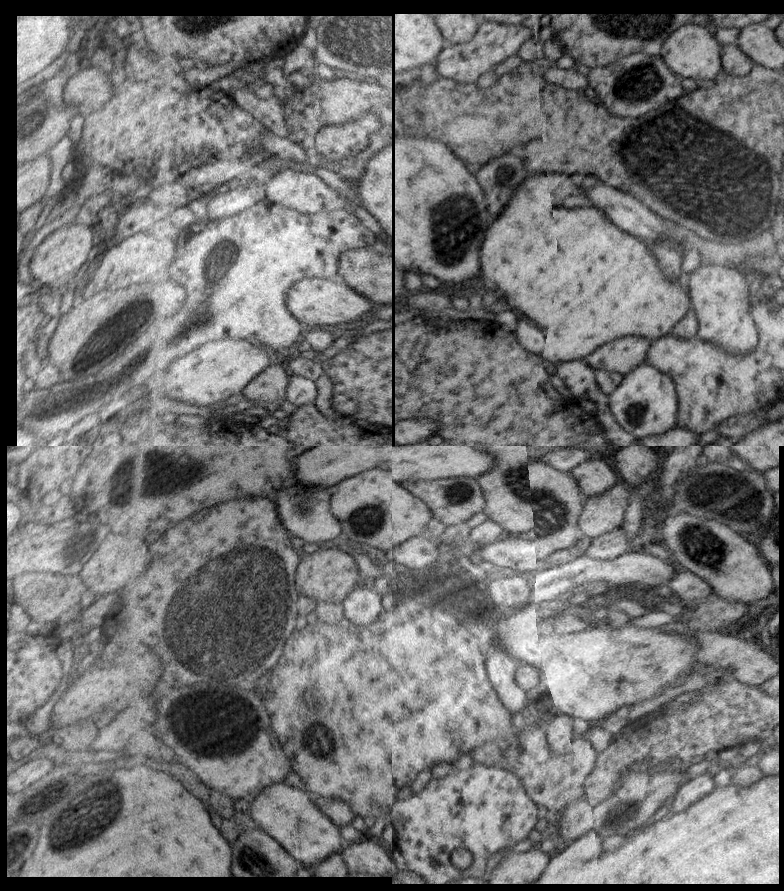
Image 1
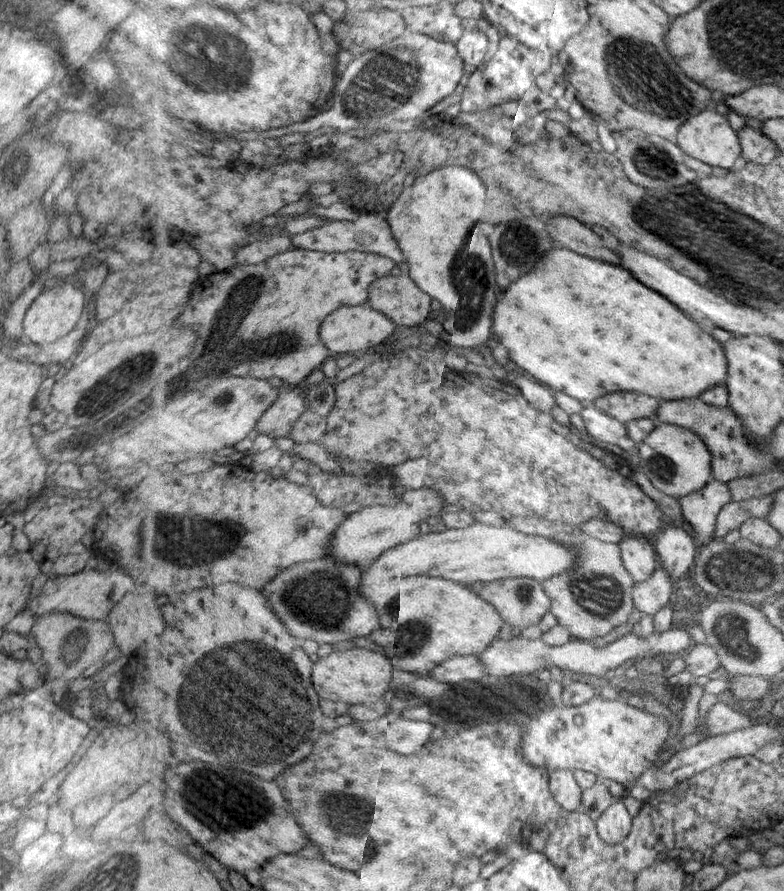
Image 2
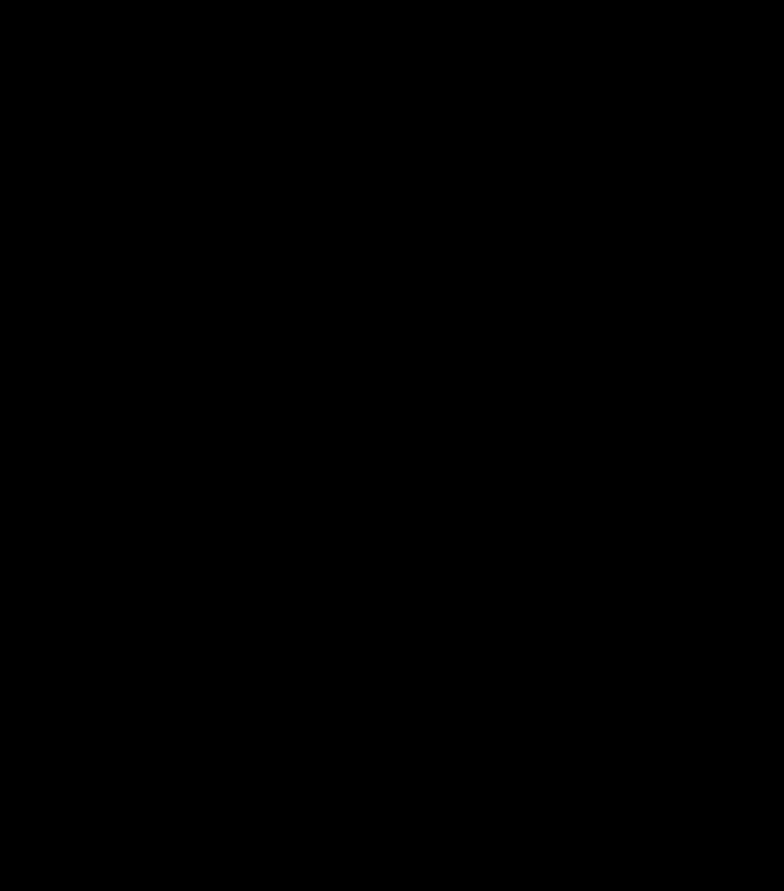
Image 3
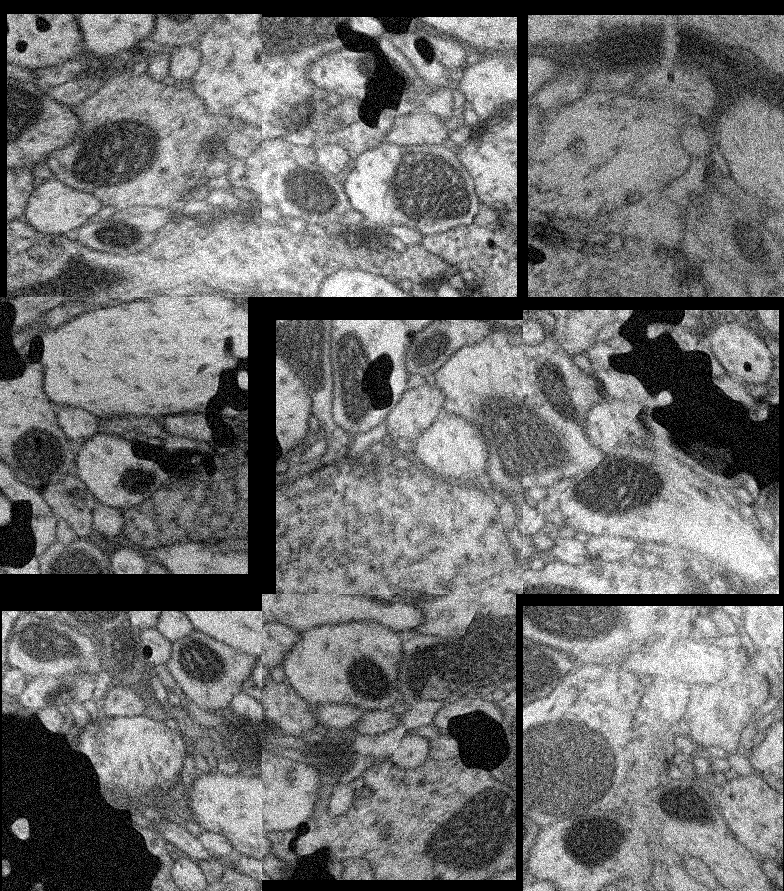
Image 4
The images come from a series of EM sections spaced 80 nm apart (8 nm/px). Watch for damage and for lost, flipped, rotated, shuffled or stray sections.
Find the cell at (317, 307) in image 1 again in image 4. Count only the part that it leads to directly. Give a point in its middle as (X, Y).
(451, 446)

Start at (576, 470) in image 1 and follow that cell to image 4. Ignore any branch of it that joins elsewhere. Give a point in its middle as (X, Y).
(173, 623)

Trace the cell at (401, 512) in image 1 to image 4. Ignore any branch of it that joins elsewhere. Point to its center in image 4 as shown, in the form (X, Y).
(355, 664)

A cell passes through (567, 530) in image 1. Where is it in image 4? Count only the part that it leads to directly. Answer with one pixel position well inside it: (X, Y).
(207, 672)

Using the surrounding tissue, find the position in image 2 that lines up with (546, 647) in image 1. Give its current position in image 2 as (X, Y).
(598, 717)

